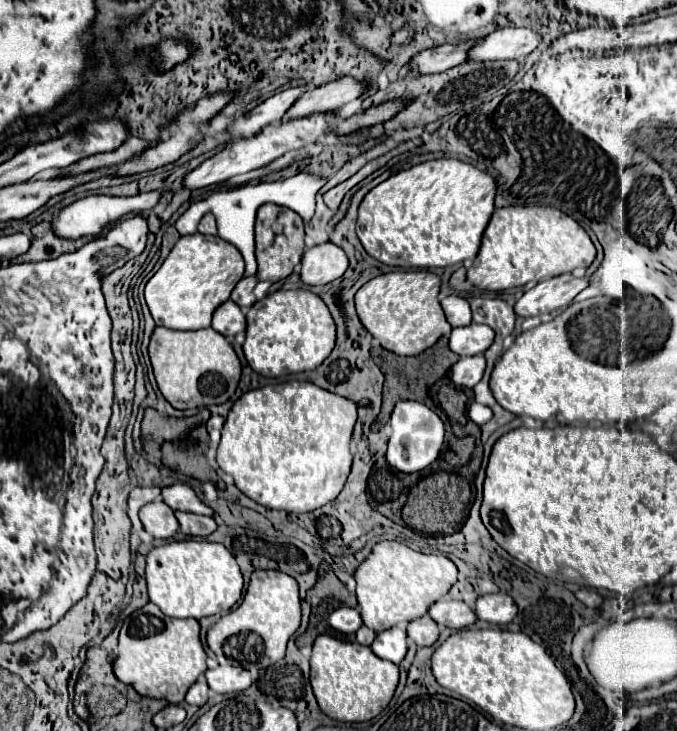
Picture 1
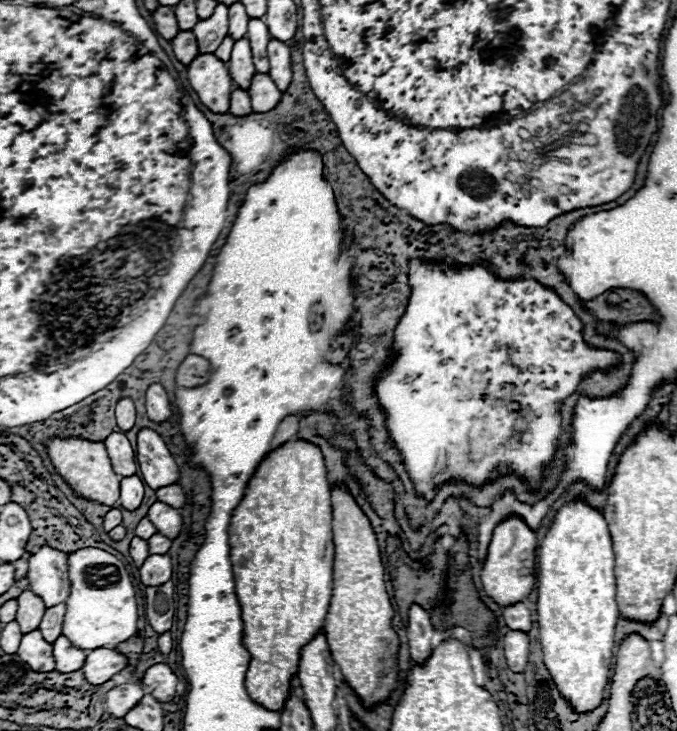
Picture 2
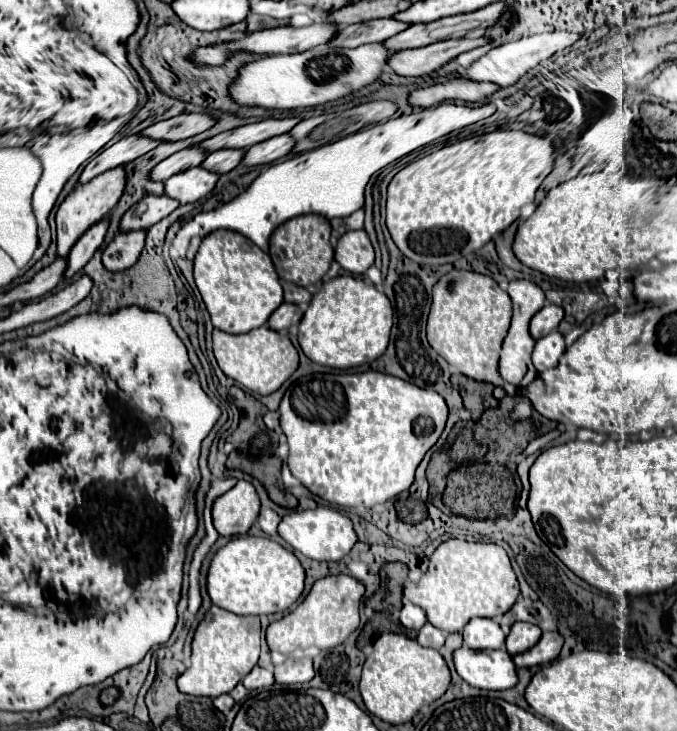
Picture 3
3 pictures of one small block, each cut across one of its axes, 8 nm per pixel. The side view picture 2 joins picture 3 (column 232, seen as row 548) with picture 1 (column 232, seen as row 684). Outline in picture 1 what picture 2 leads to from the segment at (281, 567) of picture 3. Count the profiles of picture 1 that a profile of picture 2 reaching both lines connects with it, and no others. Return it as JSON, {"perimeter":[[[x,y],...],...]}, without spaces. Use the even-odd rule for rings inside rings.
{"perimeter":[[[182,540],[162,544],[146,556],[146,586],[154,602],[170,618],[204,618],[228,612],[242,596],[242,574],[234,556],[216,542]]]}

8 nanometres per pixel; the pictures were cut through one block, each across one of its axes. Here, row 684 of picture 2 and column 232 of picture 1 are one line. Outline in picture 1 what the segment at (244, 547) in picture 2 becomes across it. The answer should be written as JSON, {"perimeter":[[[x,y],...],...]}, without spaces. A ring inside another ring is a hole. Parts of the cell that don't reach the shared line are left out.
{"perimeter":[[[204,234],[182,236],[144,288],[148,310],[156,326],[172,330],[208,328],[214,310],[230,298],[230,292],[242,274],[244,260],[240,252],[226,240]]]}

